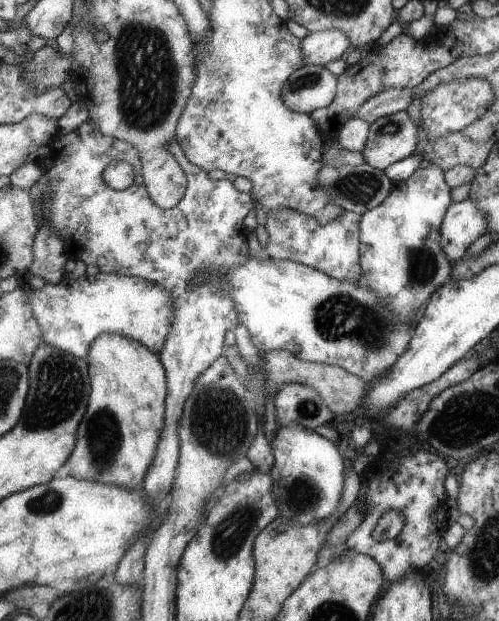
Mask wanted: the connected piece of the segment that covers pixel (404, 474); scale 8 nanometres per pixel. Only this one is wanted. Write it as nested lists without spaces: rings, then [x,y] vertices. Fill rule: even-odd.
[[[420,450],[409,456],[398,457],[398,459],[394,459],[391,463],[383,462],[382,471],[380,471],[382,474],[380,475],[374,475],[374,472],[371,468],[362,477],[364,479],[364,487],[366,488],[363,495],[363,504],[366,505],[366,519],[364,519],[362,526],[357,531],[354,531],[353,535],[350,535],[348,547],[349,549],[354,549],[354,551],[361,552],[363,555],[374,557],[377,563],[381,565],[385,579],[389,583],[398,582],[406,579],[406,573],[410,573],[410,571],[426,569],[436,559],[436,555],[440,553],[440,541],[443,539],[444,527],[450,523],[448,521],[448,513],[450,513],[448,493],[446,493],[446,487],[444,487],[446,477],[450,476],[450,465],[448,465],[448,461],[444,457],[436,455],[436,453]],[[390,509],[396,509],[396,511],[404,513],[406,517],[404,530],[396,539],[386,542],[375,541],[372,533],[376,528],[376,523]]]

